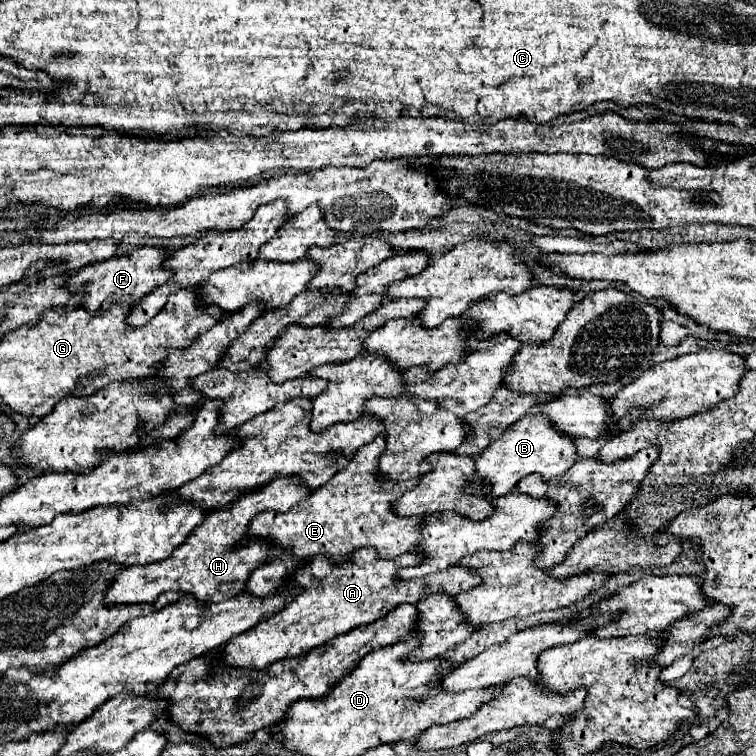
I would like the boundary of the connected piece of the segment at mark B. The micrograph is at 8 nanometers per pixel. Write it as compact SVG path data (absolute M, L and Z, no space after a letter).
M526 414L520 422L514 422L498 440L486 446L474 460L474 476L472 482L464 488L468 494L482 494L482 486L488 484L490 496L498 498L508 494L522 476L540 474L542 480L552 480L564 474L568 468L574 466L576 460L576 446L570 436L560 436L554 432L540 414Z

